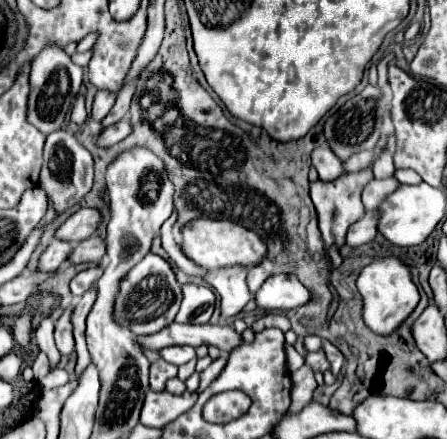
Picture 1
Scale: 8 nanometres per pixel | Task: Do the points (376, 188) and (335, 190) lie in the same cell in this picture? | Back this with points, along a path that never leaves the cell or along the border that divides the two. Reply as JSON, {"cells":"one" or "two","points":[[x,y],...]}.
{"cells":"two","points":[[366,212],[364,203],[362,201],[362,191],[363,188],[366,186],[366,183],[368,183],[368,181],[370,181],[370,179],[373,178]]}

